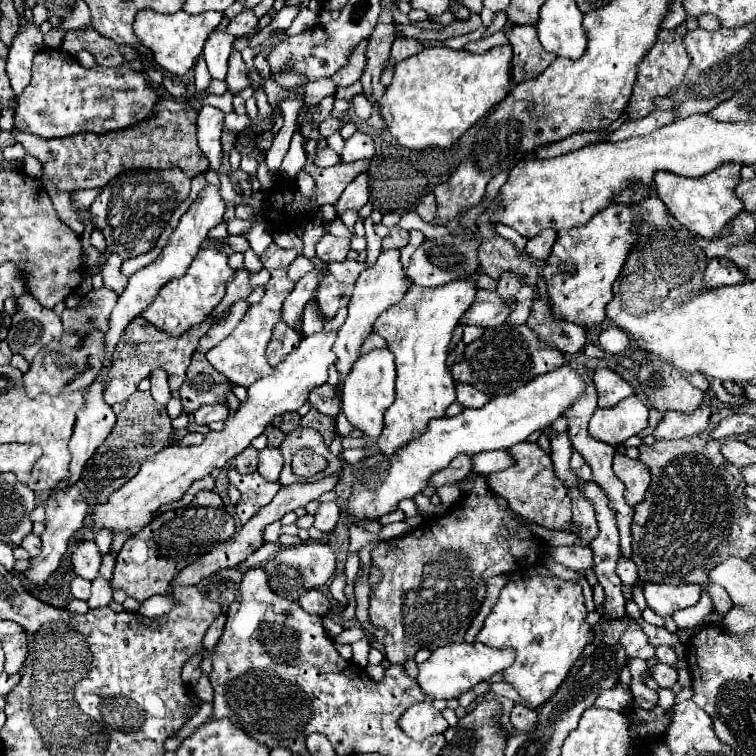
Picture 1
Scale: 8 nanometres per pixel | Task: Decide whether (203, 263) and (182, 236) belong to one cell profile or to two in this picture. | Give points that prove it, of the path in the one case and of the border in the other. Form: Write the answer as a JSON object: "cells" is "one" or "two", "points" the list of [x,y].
{"cells":"two","points":[[142,314],[148,309],[148,306],[152,305],[158,292],[168,282],[171,282],[173,279],[180,279],[186,274],[192,260],[204,245]]}

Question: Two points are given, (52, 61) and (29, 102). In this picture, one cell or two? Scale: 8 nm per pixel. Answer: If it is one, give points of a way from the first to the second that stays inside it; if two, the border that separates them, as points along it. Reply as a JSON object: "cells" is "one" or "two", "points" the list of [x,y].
{"cells":"one","points":[[45,85]]}

